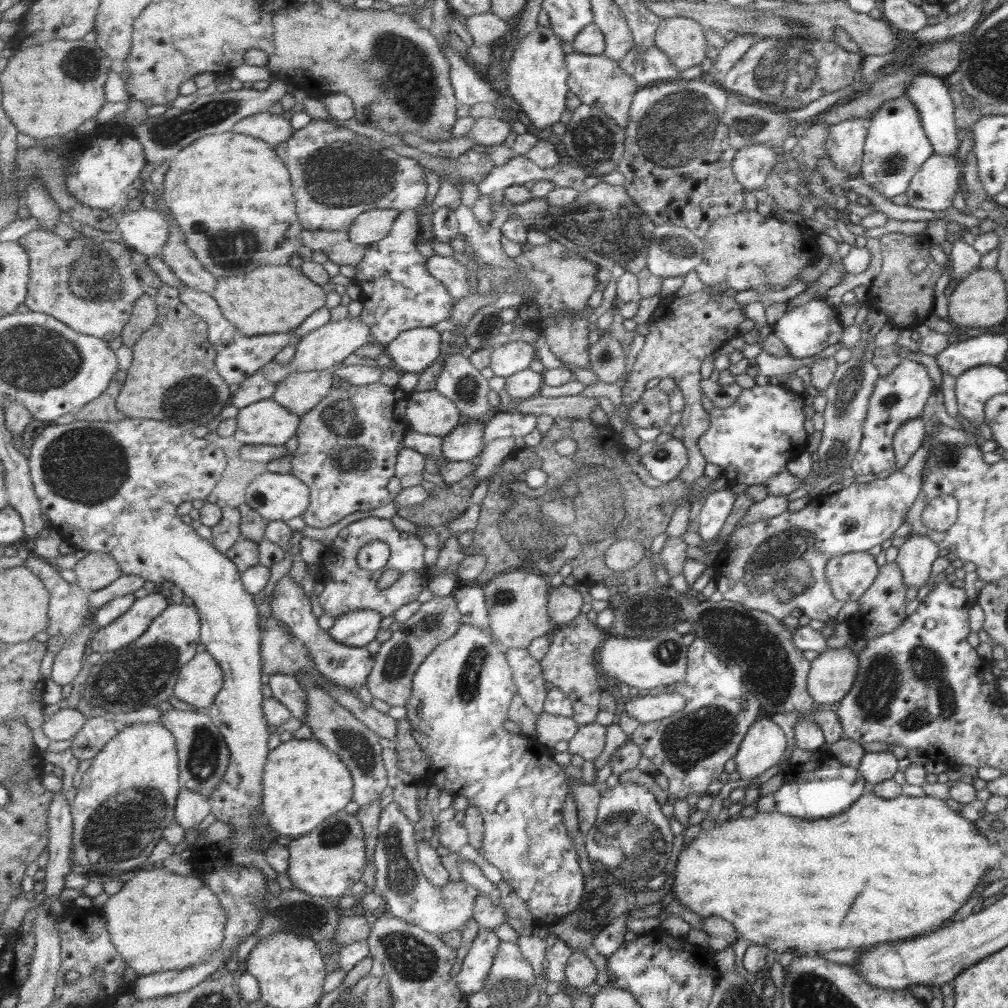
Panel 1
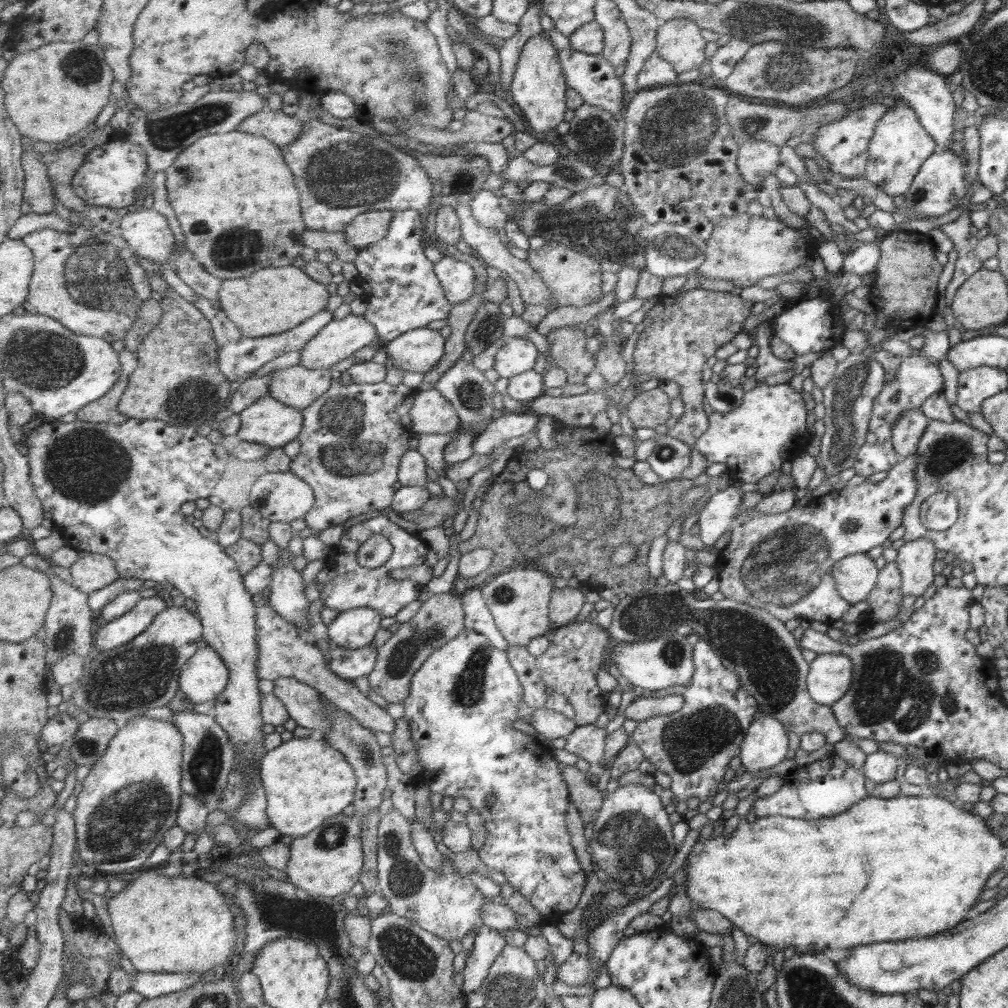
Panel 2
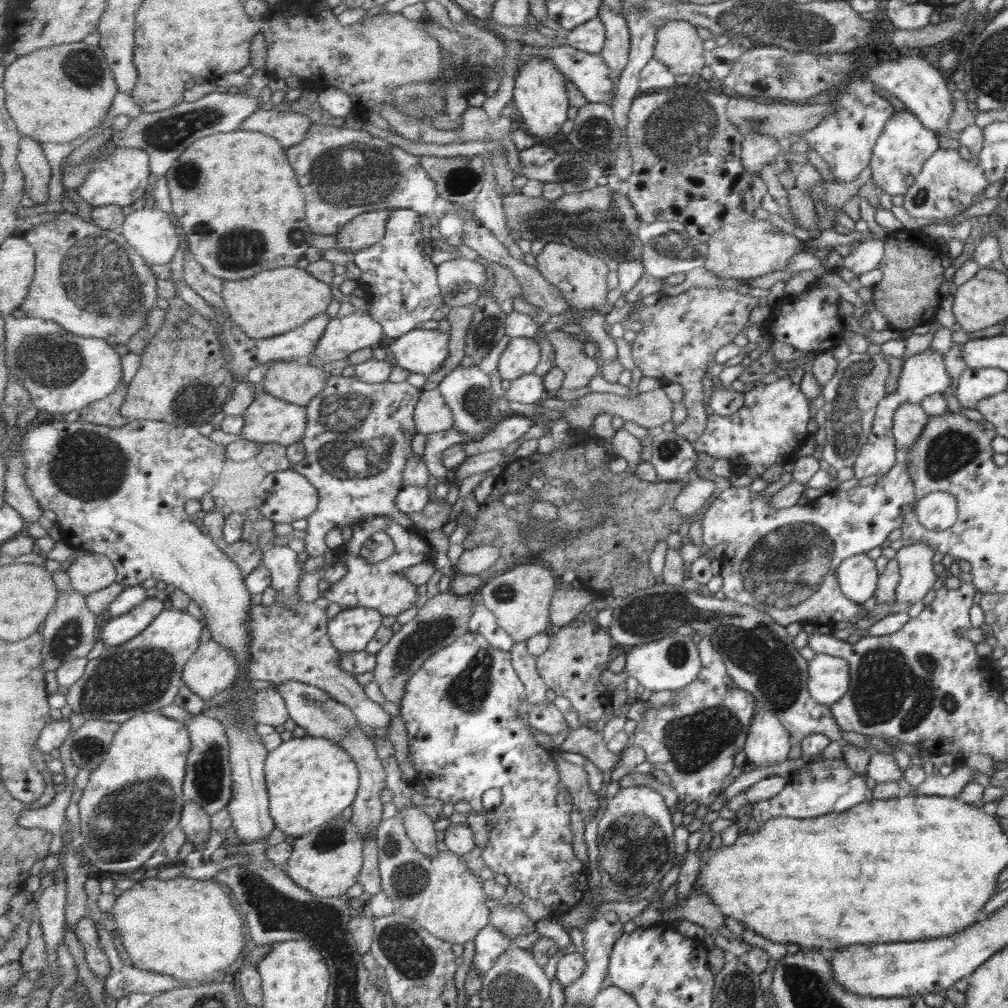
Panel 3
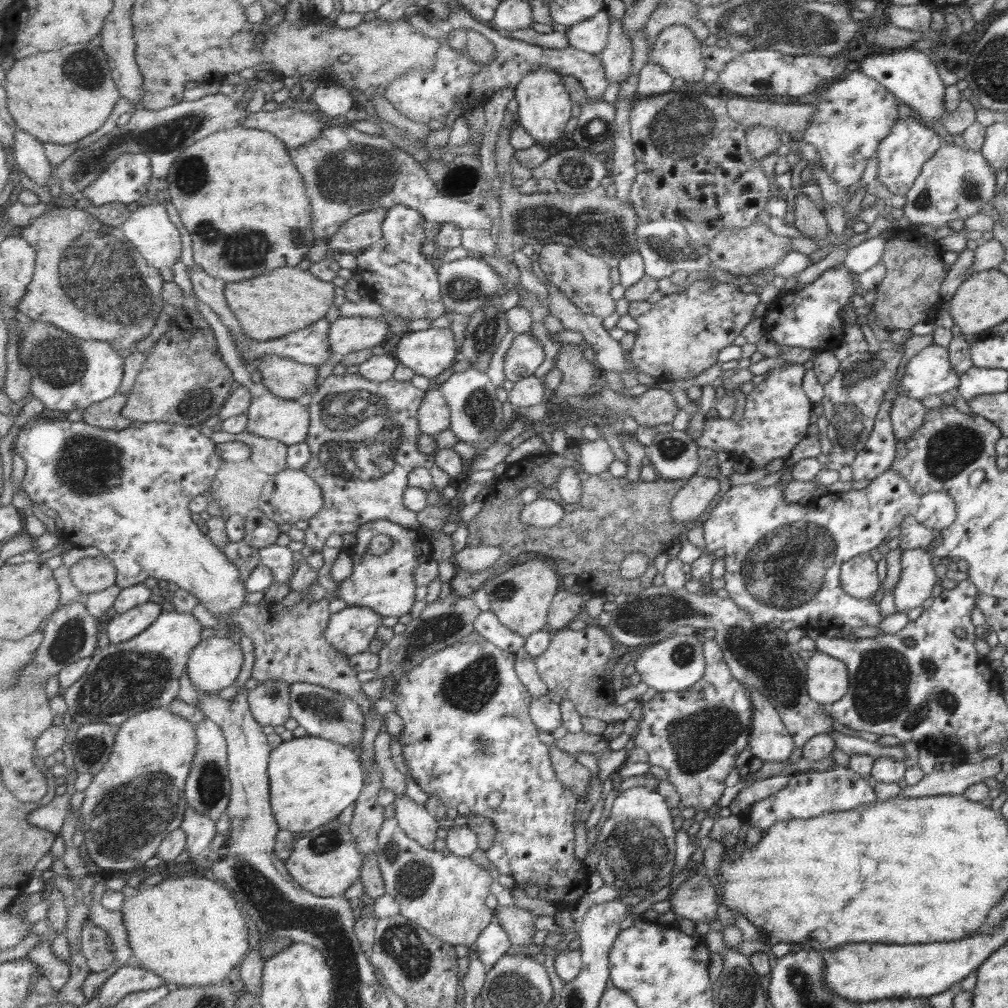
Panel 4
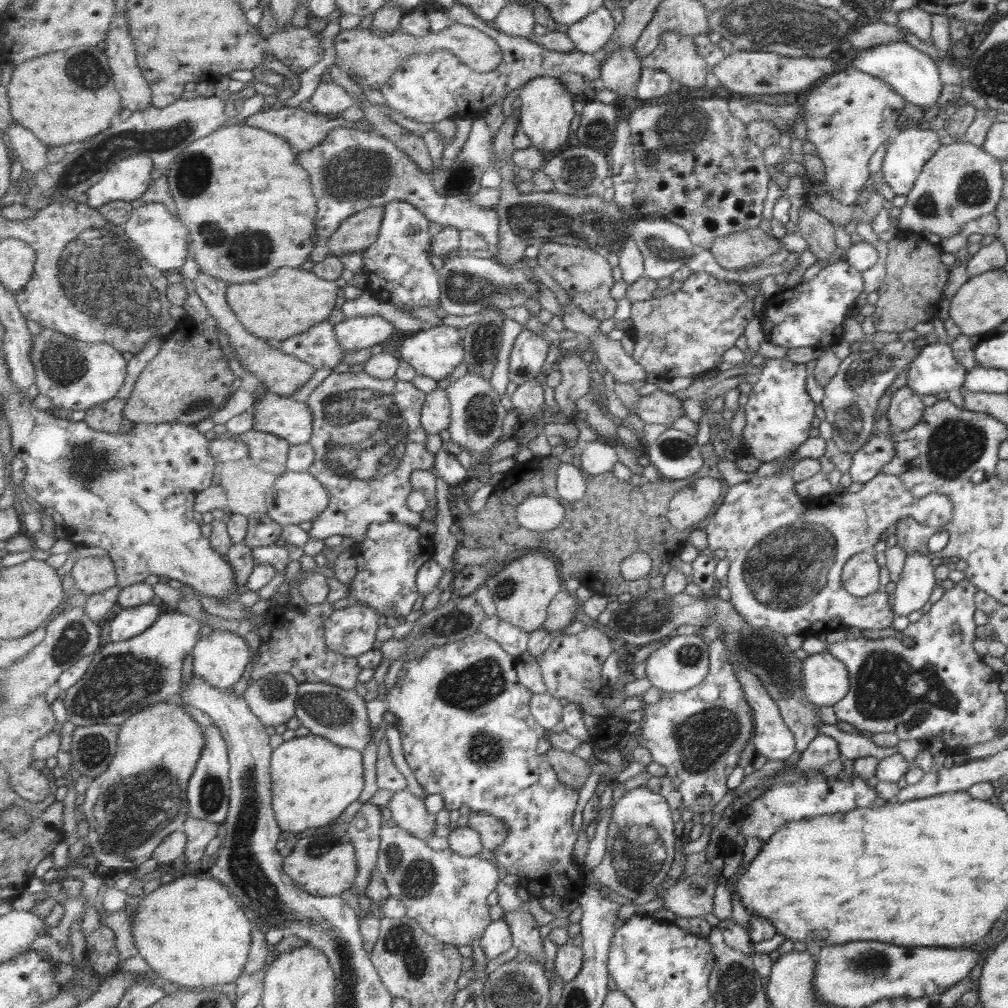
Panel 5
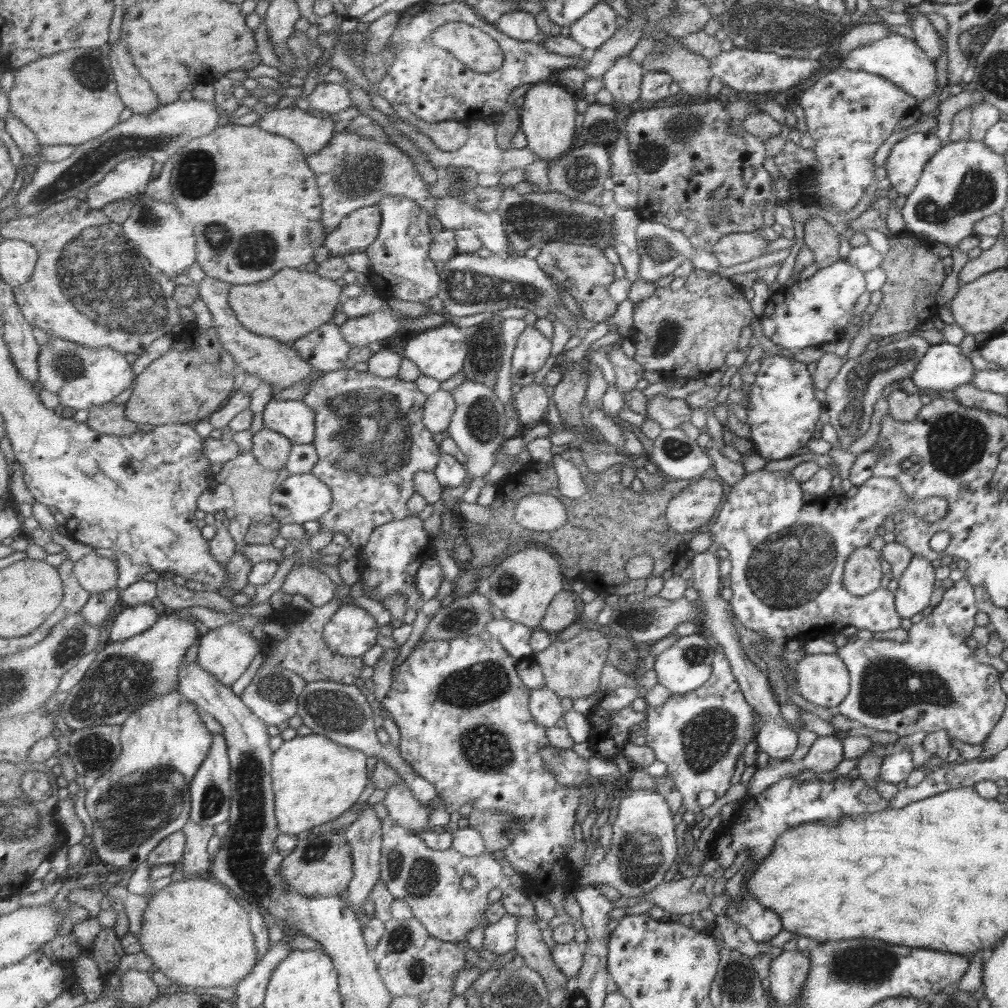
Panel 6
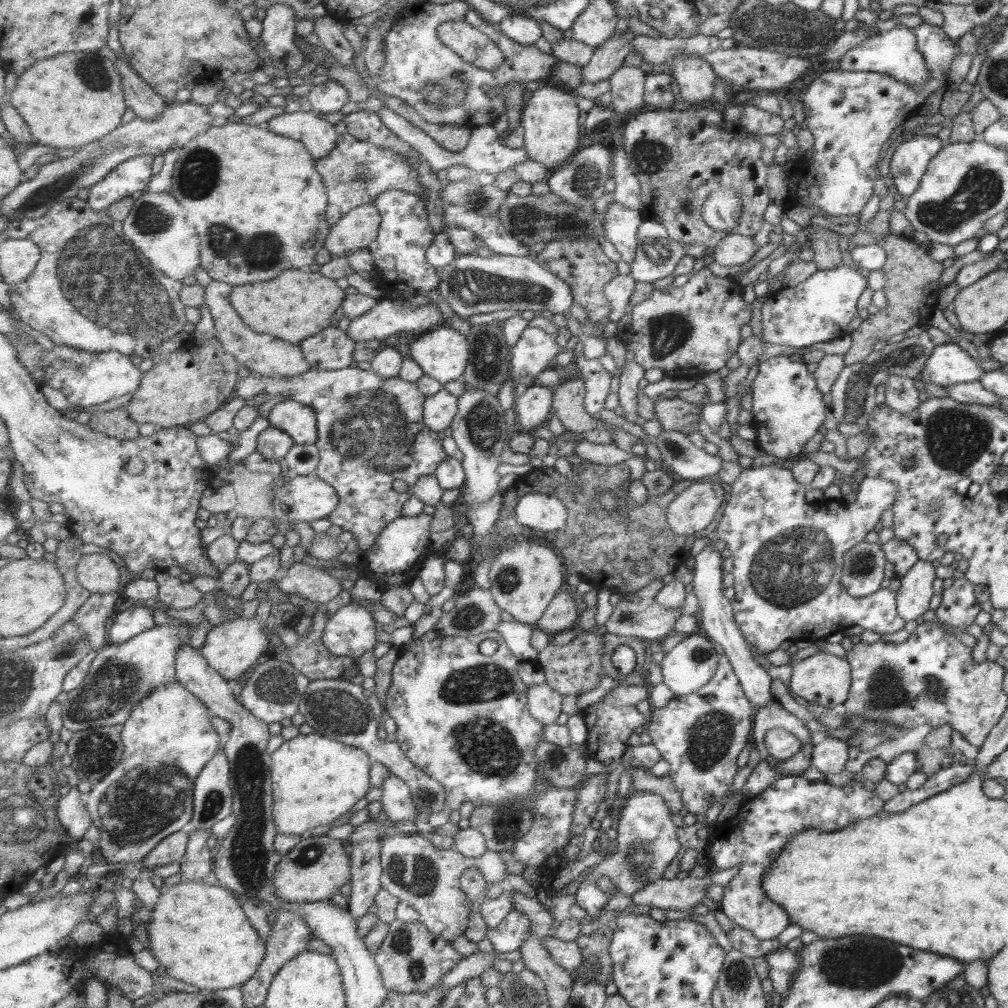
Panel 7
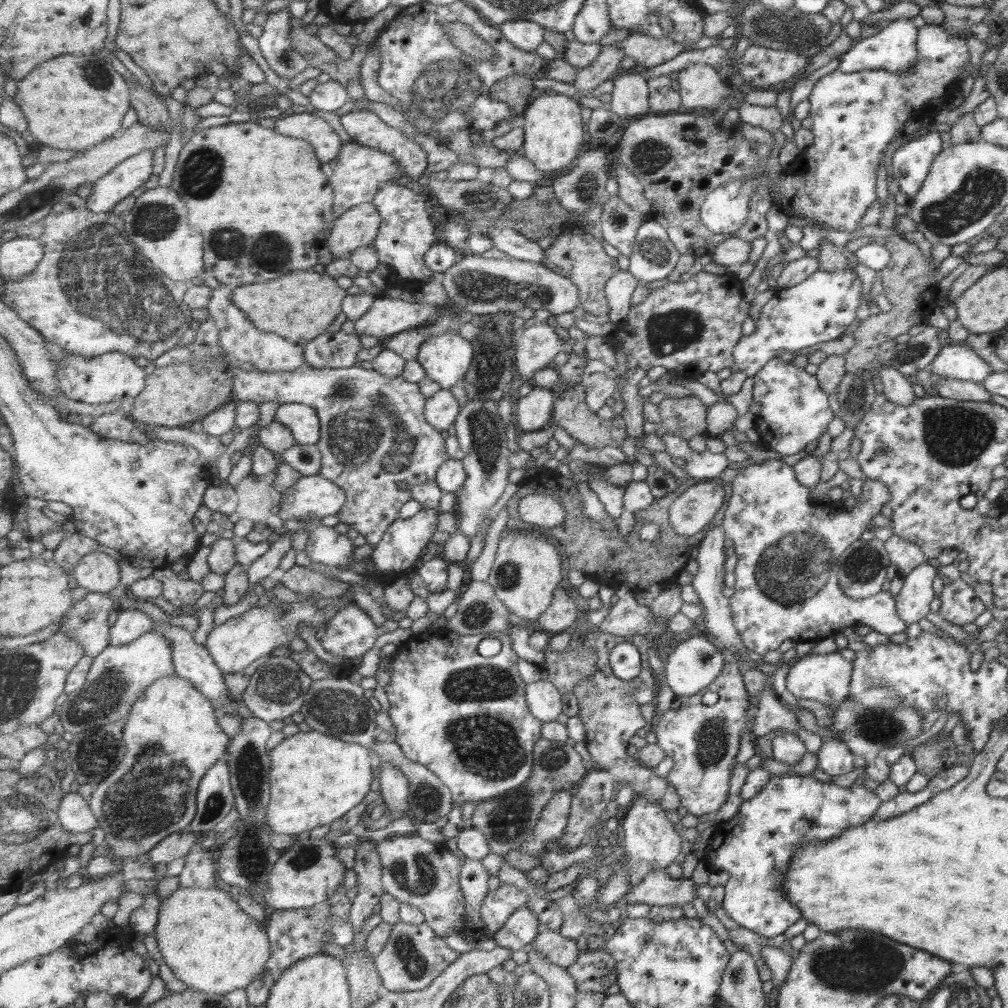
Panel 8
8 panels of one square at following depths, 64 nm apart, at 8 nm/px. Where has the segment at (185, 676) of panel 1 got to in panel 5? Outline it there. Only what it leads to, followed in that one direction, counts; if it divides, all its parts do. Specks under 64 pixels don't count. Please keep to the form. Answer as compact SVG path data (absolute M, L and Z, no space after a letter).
M207 630L193 650L192 656L193 674L207 679L212 686L223 690L233 687L243 678L243 674L251 662L251 656L253 657L253 650L251 650L251 644L243 636L237 636L235 632Z

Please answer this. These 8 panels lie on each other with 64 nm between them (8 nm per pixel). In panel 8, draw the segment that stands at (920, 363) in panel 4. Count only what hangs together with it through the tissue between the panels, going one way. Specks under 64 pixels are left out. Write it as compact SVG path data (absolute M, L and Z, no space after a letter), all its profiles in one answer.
M963 342L941 346L927 369L933 378L943 377L977 383L981 383L992 373L991 367Z

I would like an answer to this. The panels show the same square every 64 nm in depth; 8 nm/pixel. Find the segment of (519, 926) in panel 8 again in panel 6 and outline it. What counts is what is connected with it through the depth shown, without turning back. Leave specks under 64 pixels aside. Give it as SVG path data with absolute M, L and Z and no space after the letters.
M507 914L499 922L487 925L484 948L495 954L507 954L516 950L518 934L519 917Z

